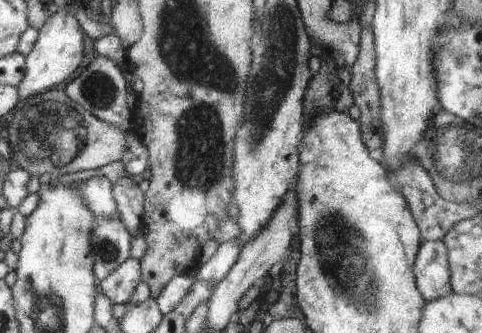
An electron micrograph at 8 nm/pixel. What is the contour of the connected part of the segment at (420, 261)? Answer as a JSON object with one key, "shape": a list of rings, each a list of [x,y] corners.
{"shape":[[[424,241],[414,261],[416,286],[428,302],[452,294],[448,251],[442,241]]]}

